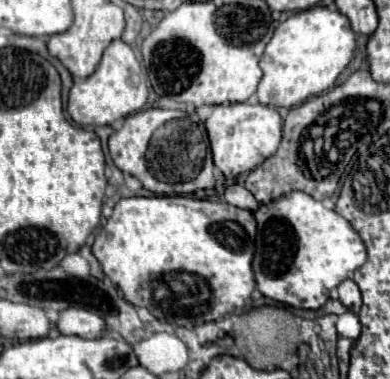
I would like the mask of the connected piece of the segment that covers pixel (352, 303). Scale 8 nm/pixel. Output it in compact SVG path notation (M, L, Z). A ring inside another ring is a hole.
M353 279L341 281L341 285L337 287L337 293L339 293L339 301L351 313L359 313L359 309L361 309L361 293L359 293L359 287L357 287L357 283Z

